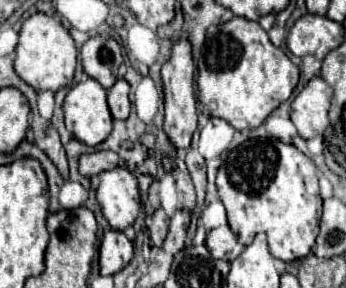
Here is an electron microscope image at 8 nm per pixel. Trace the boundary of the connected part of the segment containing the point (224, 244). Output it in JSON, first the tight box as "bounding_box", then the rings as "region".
{"bounding_box":[206,226,244,262],"region":[[[220,226],[210,230],[206,234],[206,248],[214,258],[222,258],[228,262],[232,262],[244,250],[244,246],[238,244],[236,236],[232,234],[230,226]]]}

